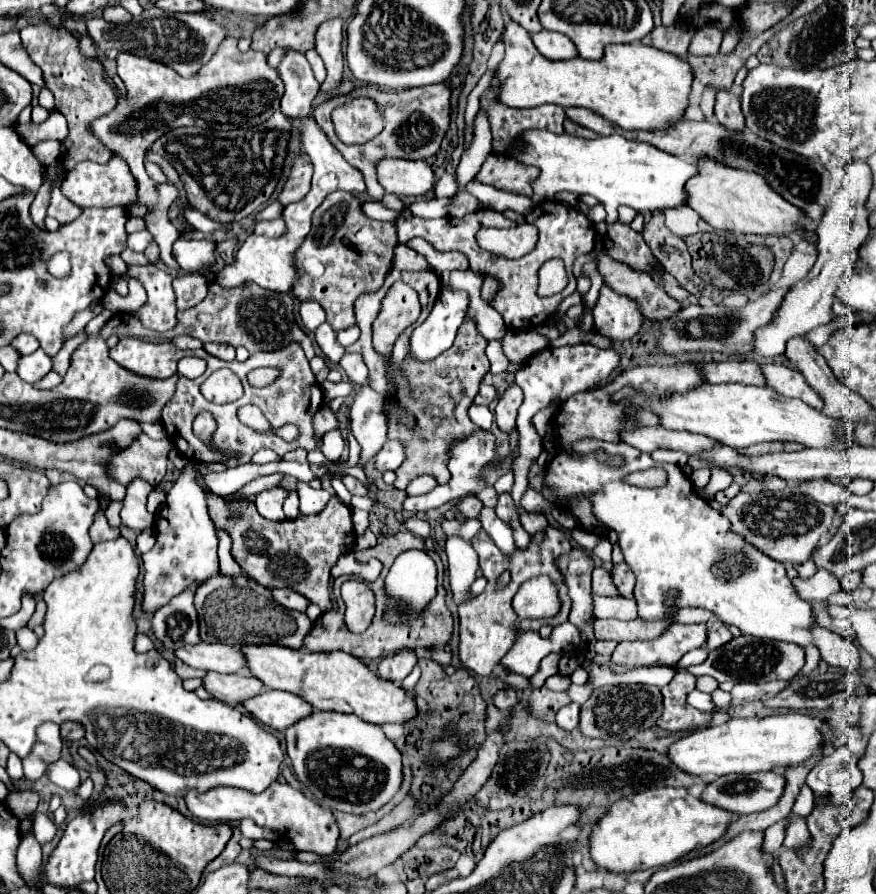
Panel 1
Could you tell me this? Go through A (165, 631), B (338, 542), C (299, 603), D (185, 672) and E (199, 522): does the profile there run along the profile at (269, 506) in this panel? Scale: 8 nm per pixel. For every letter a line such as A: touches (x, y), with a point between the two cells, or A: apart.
A: apart
B: touches (264, 516)
C: apart
D: apart
E: apart

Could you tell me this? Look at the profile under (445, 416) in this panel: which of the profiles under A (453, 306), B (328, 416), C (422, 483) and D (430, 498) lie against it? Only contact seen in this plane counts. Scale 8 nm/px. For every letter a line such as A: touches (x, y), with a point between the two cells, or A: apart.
A: touches (443, 351)
B: apart
C: touches (422, 474)
D: touches (450, 451)

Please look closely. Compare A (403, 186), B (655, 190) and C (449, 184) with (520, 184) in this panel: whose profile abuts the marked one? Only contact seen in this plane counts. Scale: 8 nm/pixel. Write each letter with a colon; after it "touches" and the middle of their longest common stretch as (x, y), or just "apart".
A: apart
B: touches (527, 166)
C: apart

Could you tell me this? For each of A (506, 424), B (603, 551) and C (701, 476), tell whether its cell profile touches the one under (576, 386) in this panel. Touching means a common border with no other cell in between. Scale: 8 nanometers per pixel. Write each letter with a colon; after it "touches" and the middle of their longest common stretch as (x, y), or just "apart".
A: touches (520, 404)
B: apart
C: apart

